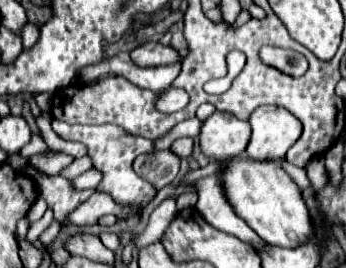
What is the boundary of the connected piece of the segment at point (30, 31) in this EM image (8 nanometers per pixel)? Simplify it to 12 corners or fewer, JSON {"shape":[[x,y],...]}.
{"shape":[[33,22],[21,28],[23,46],[33,46],[39,38],[39,28]]}

